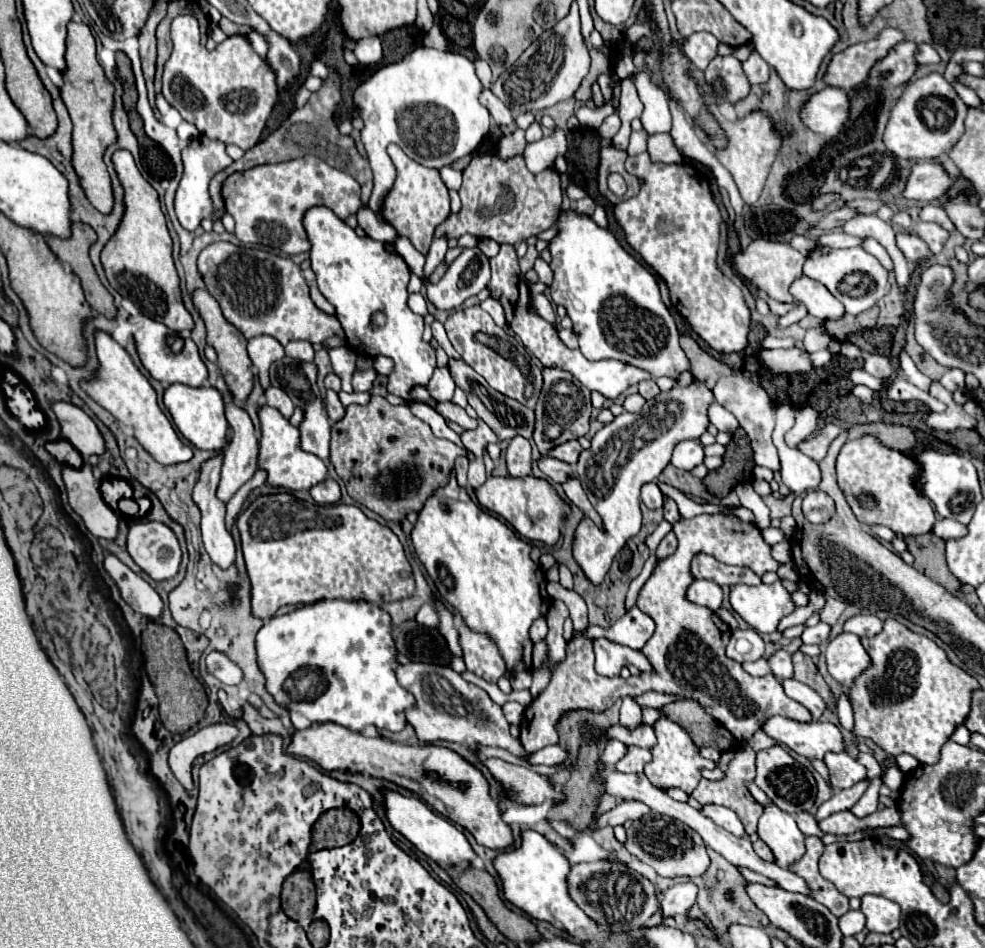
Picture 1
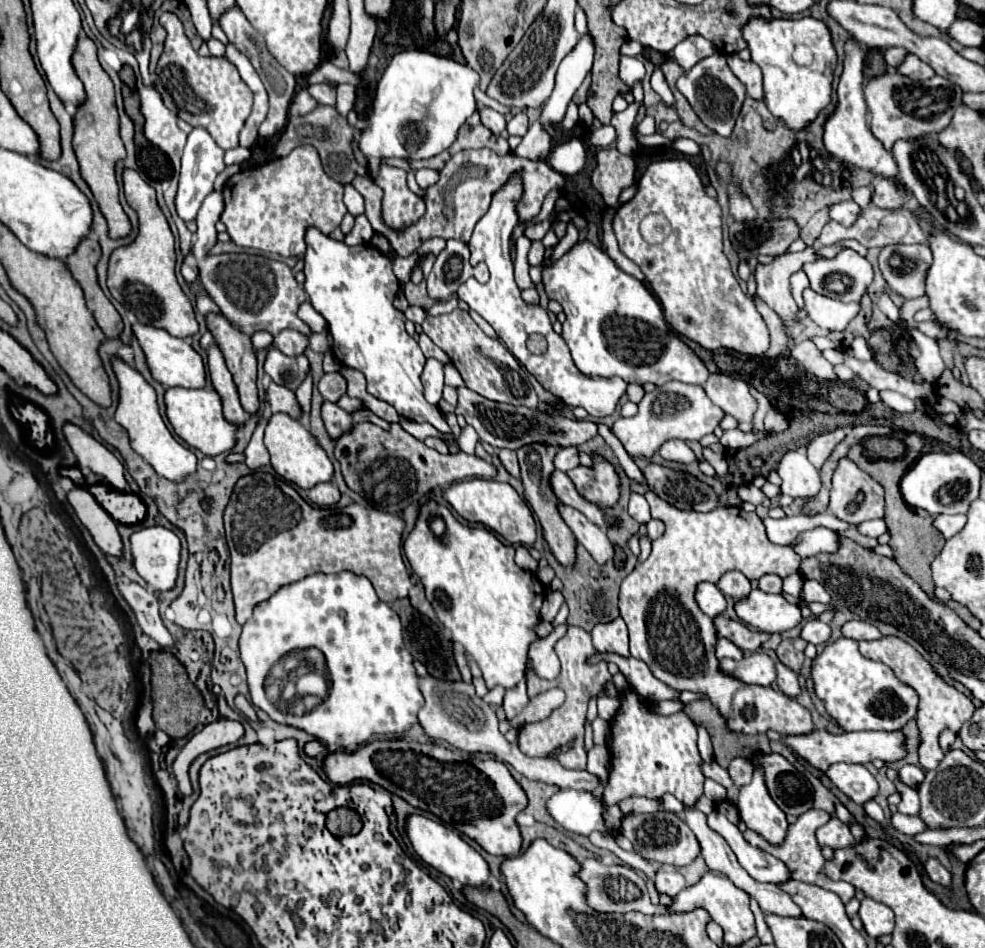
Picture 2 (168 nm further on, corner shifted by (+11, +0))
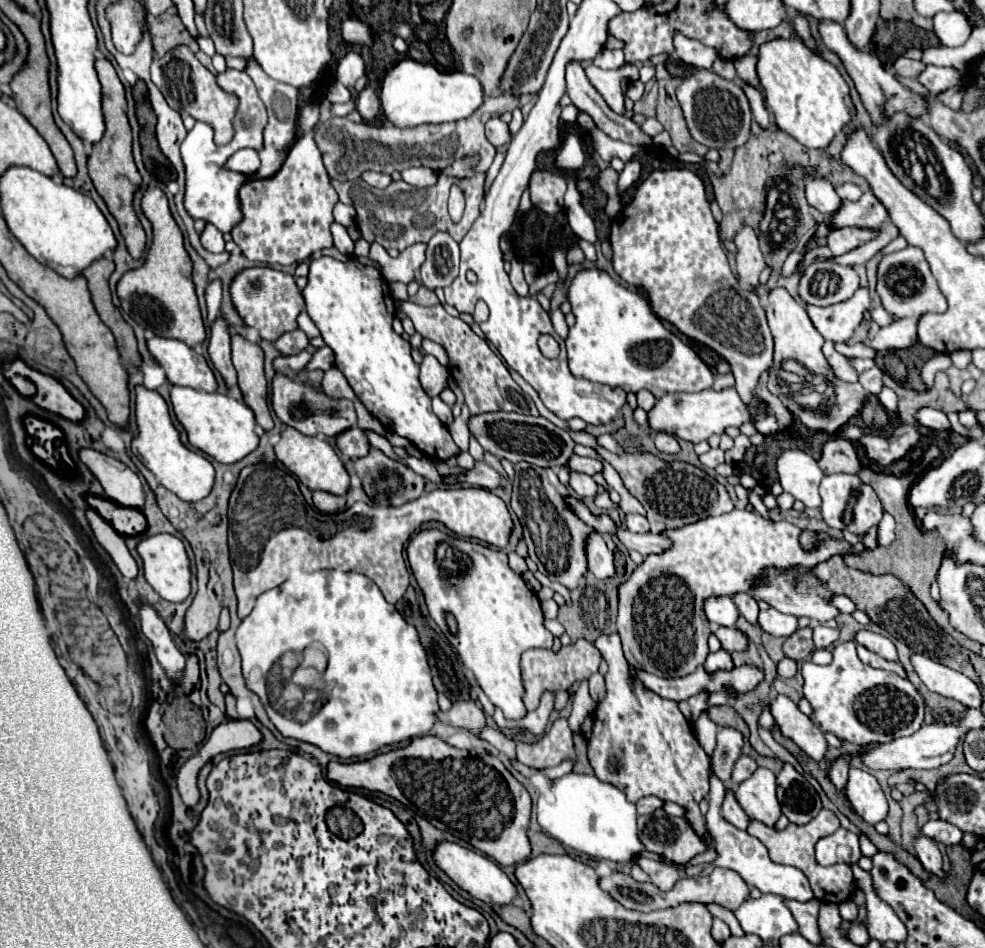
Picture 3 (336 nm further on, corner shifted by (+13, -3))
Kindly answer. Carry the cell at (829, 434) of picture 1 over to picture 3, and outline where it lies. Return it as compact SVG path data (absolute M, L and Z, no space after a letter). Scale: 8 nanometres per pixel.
M844 438L828 440L822 448L822 456L820 456L818 464L824 474L836 474L836 472L856 474L860 470L856 450L854 450L852 442L844 440Z

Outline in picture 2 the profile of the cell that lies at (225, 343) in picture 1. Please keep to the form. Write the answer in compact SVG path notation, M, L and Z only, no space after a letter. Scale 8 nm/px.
M208 315L208 329L214 335L214 341L220 345L226 365L230 373L234 375L234 381L238 385L242 407L248 413L258 413L260 399L258 399L258 387L256 387L256 353L250 343L250 337L242 333L238 327L234 327L224 315Z

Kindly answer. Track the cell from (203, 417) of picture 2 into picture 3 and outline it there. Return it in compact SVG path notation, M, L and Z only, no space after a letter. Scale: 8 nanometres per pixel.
M172 386L170 402L176 420L184 426L188 434L188 442L194 448L202 450L204 454L212 456L214 460L222 464L232 464L242 460L258 446L258 436L254 432L256 420L252 410L244 402L238 402L236 398L226 394L218 394L218 392L210 394L188 386Z

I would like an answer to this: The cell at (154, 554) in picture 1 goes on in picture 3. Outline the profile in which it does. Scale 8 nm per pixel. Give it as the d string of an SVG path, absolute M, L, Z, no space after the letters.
M156 534L138 542L138 554L142 558L146 582L168 602L182 602L190 594L190 562L182 540L172 534Z

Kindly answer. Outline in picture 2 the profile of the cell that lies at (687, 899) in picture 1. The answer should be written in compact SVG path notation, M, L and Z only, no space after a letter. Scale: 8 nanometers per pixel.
M658 869L656 871L656 879L654 879L654 885L660 893L666 893L670 897L674 897L674 893L682 891L686 887L686 881L684 877L678 873L678 871L664 871L664 869Z

